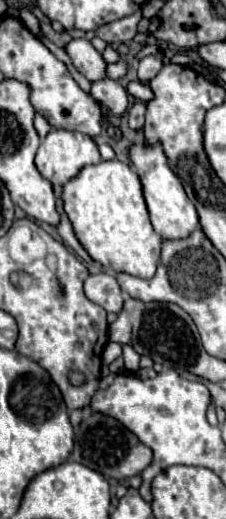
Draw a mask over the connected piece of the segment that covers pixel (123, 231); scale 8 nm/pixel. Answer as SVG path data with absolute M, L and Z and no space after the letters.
M109 160L85 166L63 186L63 208L73 224L77 240L95 262L107 270L137 278L153 278L163 240L151 226L139 176L129 164Z

